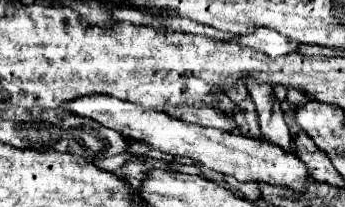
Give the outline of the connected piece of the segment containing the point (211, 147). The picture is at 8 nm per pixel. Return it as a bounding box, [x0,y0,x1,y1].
[61,95,309,191]

